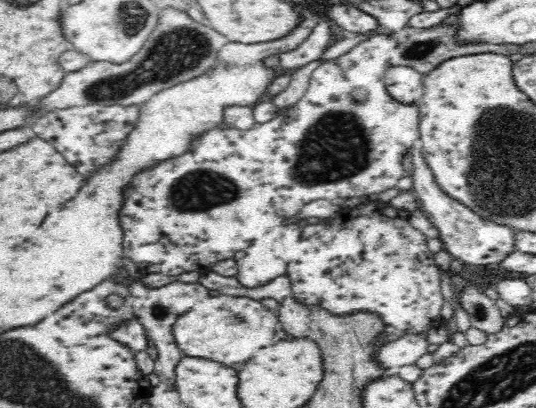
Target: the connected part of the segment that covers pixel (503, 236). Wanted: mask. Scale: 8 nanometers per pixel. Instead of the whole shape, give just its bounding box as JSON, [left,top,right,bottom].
[412,152,514,266]

